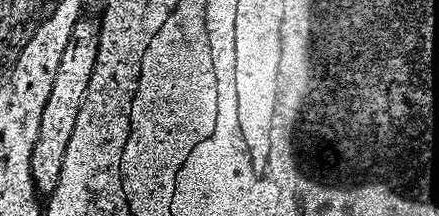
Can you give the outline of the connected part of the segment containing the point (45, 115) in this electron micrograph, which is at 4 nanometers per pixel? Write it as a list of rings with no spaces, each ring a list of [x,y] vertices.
[[[80,16],[75,21],[71,39],[65,48],[65,56],[61,56],[57,76],[53,79],[49,100],[45,100],[45,109],[41,112],[41,128],[37,128],[37,144],[33,144],[33,157],[29,164],[29,172],[33,172],[35,193],[40,196],[50,196],[61,180],[61,164],[65,164],[65,152],[69,149],[69,139],[73,137],[73,128],[77,124],[77,116],[81,113],[81,104],[85,104],[87,99],[93,68],[99,62],[101,26],[96,19],[94,22],[87,17],[91,16]]]

